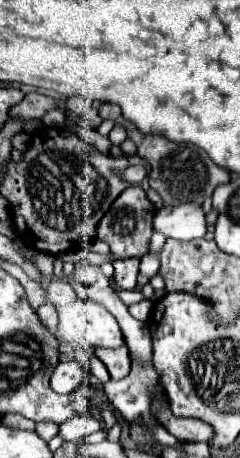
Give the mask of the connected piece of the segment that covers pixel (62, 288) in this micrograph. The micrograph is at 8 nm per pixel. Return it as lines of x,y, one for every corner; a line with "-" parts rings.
52,281
46,287
46,301
52,305
64,305
76,299
74,287
68,281

